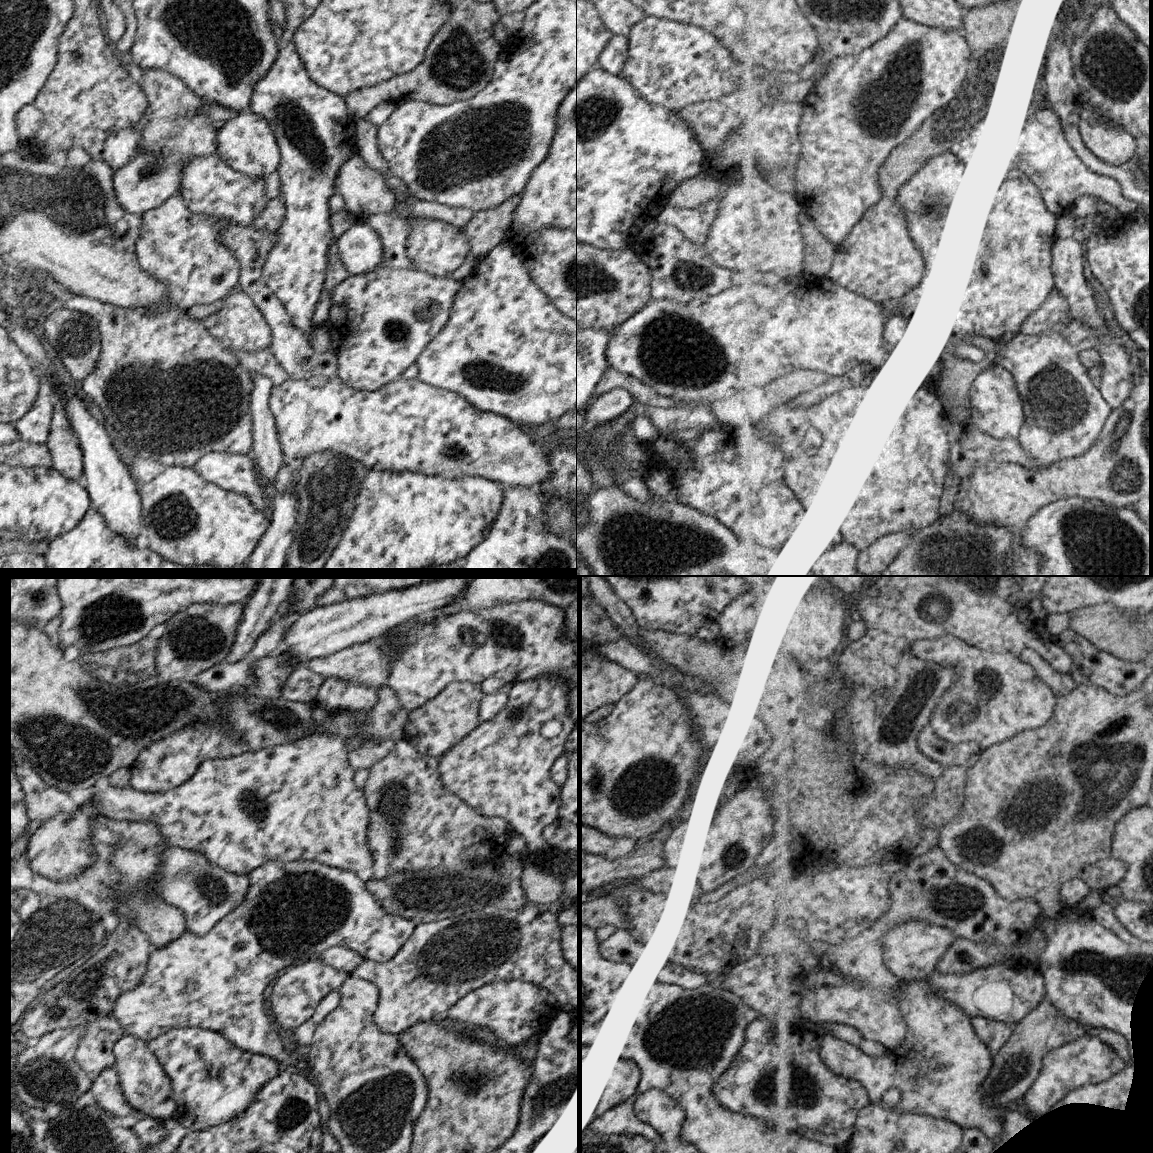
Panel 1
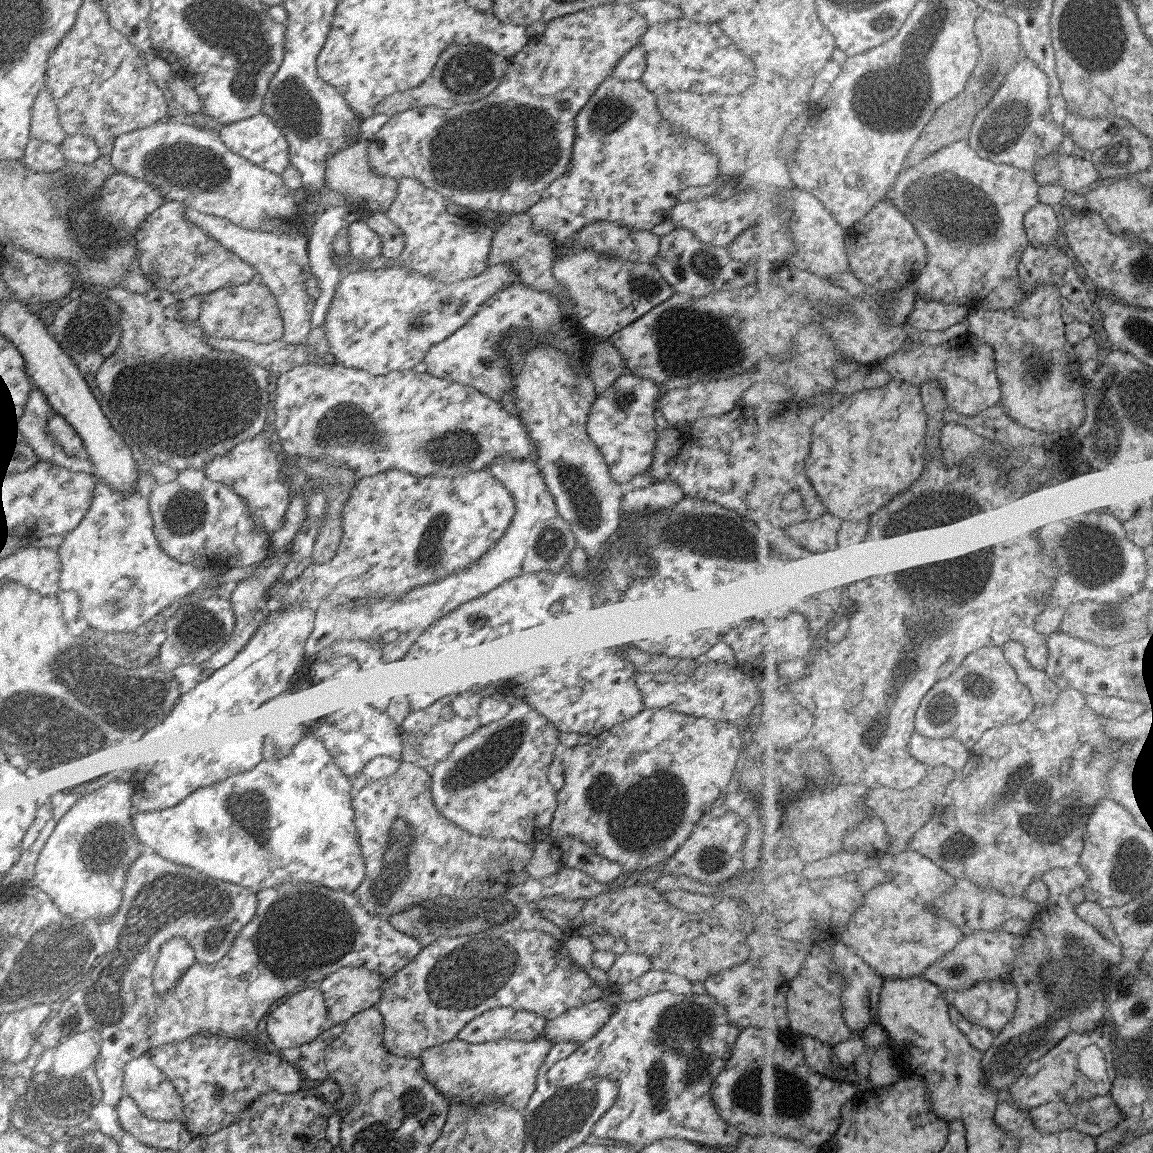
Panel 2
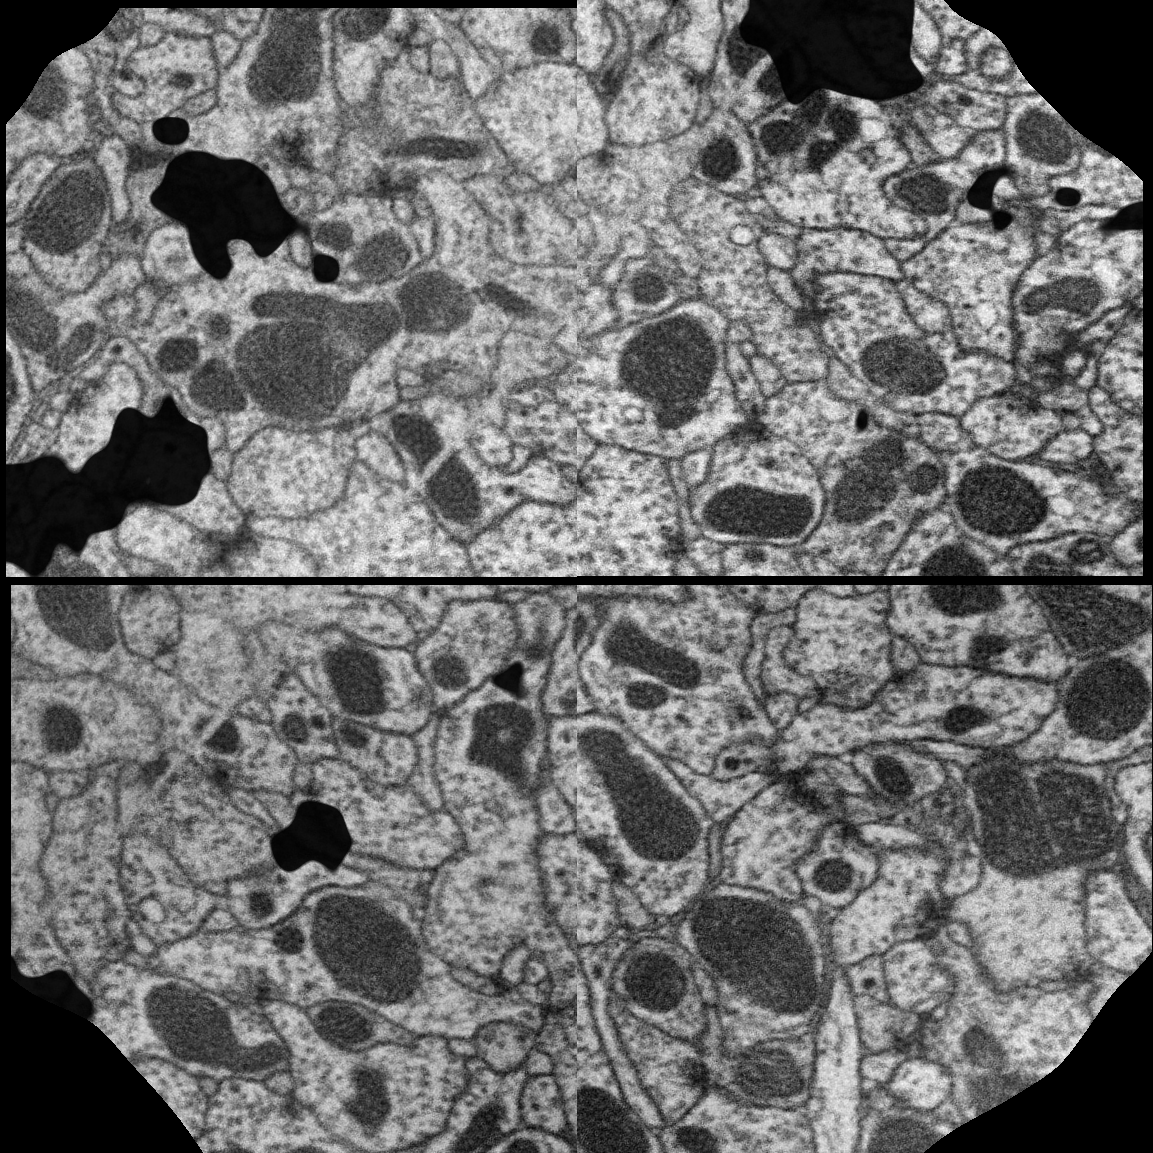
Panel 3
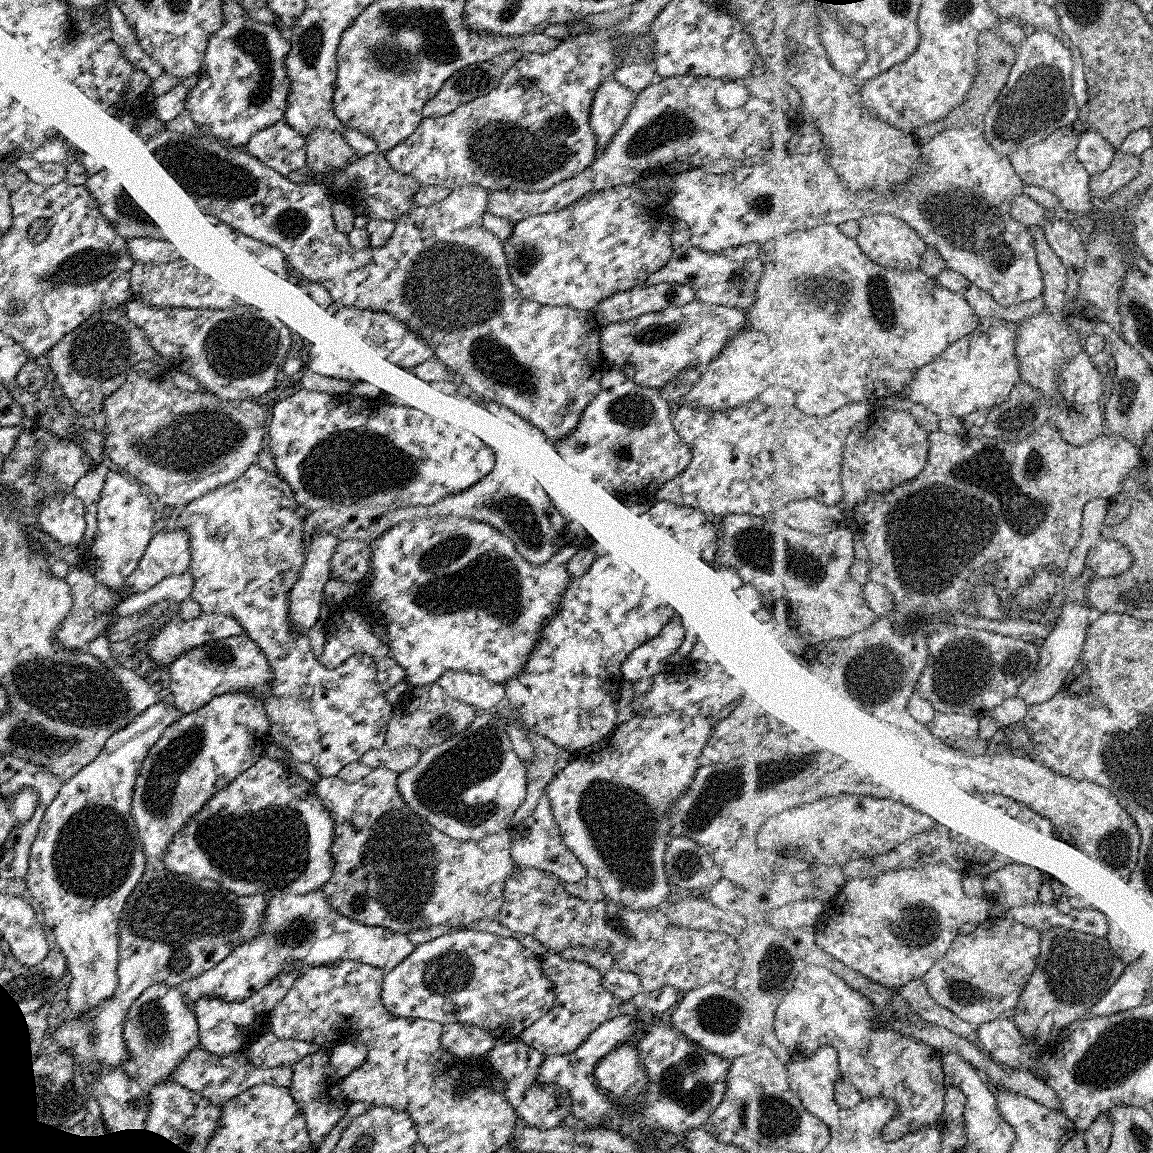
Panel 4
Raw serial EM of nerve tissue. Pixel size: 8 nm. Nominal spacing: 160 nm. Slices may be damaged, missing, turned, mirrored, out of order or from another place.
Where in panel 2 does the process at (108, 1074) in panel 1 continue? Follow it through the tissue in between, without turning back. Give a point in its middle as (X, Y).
(172, 1137)

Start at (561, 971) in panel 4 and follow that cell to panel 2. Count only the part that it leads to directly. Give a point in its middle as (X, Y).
(580, 1025)

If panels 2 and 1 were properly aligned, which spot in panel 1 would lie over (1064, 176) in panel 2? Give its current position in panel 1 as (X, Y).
(1081, 202)

